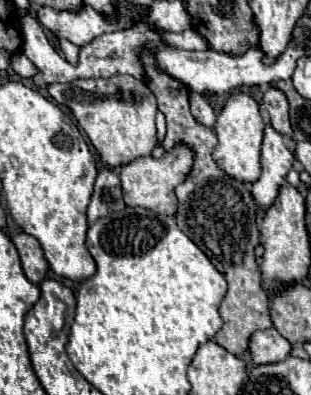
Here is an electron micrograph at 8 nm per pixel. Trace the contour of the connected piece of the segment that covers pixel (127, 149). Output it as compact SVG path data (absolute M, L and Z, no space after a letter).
M118 74L106 80L86 78L68 84L52 84L48 86L48 94L58 106L64 106L74 114L104 166L116 170L140 156L152 154L156 146L156 96L144 82Z

